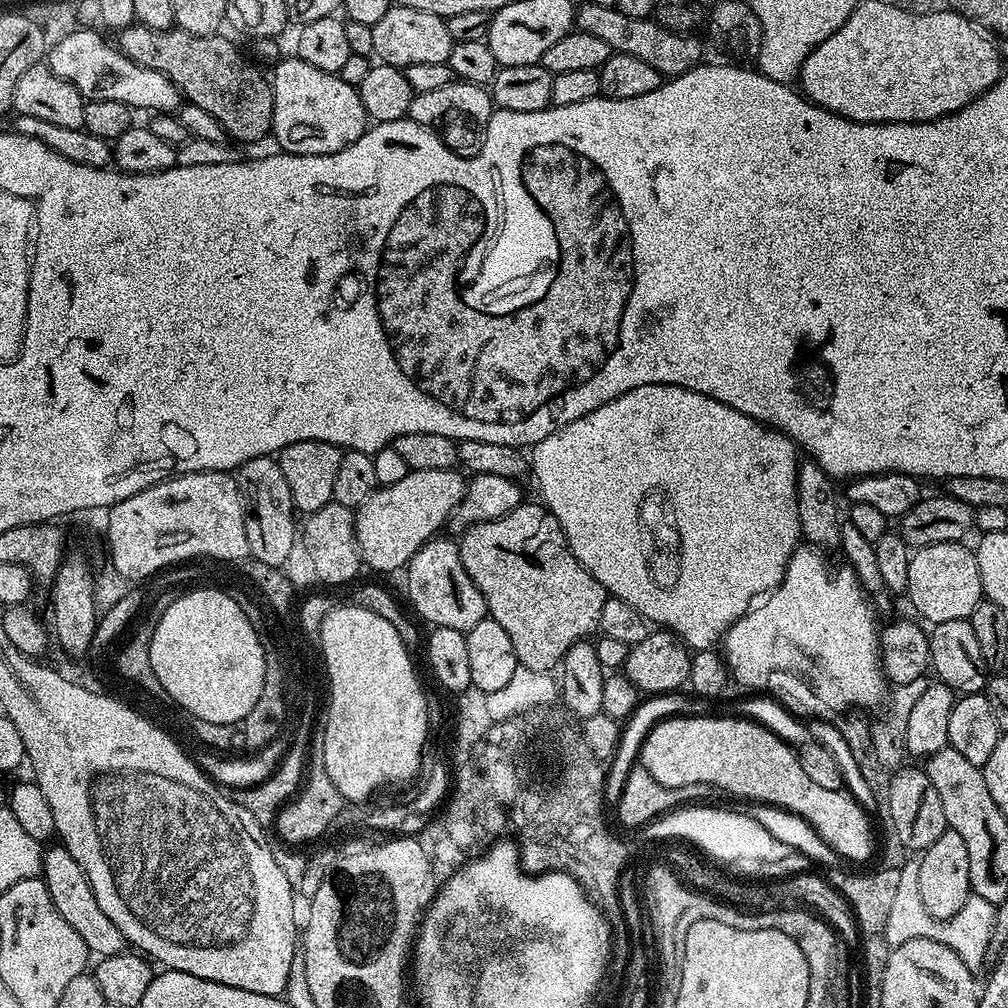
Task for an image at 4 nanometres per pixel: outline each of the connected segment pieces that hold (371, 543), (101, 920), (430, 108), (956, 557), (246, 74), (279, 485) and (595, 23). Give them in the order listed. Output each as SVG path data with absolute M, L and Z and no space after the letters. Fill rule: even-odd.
M456 468L446 470L409 471L406 478L387 486L377 487L376 491L355 509L356 545L360 548L360 559L376 572L396 572L403 569L414 558L414 554L427 541L441 531L445 523L451 521L453 512L462 502L466 487L465 477L460 477Z
M56 842L48 847L43 849L42 879L46 890L50 890L50 902L54 902L58 914L62 914L62 918L66 918L66 922L78 933L78 938L86 942L89 953L93 957L103 958L125 951L124 936L118 930L118 926L114 926L114 922L110 922L110 918L102 914L102 906L98 906L94 898L82 866L74 862L74 858L66 851L63 844ZM52 846L53 848L48 848Z
M450 82L446 86L438 86L438 90L415 93L407 119L430 129L451 152L457 152L459 156L477 156L484 145L484 135L493 111L494 105L487 87Z
M964 542L935 544L911 553L906 597L921 621L929 620L928 624L933 626L955 619L967 620L974 606L980 604L984 596L982 578L978 574L975 551L966 545Z
M133 26L119 29L118 47L126 58L166 74L181 97L187 103L202 106L210 118L218 118L231 139L233 136L244 144L256 144L272 130L272 85L269 77L260 73L259 66L240 53L234 41L220 35L194 36L175 26L166 30Z
M271 456L250 458L241 468L235 469L236 485L244 503L246 542L252 560L267 567L279 569L288 560L292 547L298 544L298 513L292 502L290 486L282 475L279 459Z
M595 2L584 5L581 3L576 14L575 27L586 34L594 34L594 38L606 42L606 46L610 46L613 52L642 58L642 62L654 66L654 70L658 70L664 78L681 76L705 59L704 48L696 37L698 35L666 29L652 18L630 18L630 14L622 14L616 7L598 6Z

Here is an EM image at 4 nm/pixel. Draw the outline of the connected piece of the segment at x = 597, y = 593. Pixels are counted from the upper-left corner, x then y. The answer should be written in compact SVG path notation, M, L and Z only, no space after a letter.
M521 502L514 510L510 510L505 516L499 516L497 520L473 524L471 528L459 537L460 557L462 566L466 566L466 574L478 586L482 598L488 607L488 616L510 637L510 643L514 645L517 665L528 667L530 671L553 671L563 661L564 655L579 640L588 640L591 632L599 629L602 618L602 606L606 606L608 592L574 558L574 554L568 548L564 537L564 531L560 528L558 518L548 511L543 503L528 504Z

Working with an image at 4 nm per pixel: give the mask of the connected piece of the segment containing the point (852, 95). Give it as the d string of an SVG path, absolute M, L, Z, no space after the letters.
M865 4L854 9L848 21L804 59L798 84L816 107L837 112L854 122L893 124L937 120L939 116L962 110L1000 79L1002 53L992 49L992 39L991 35L972 31L956 16L908 16L884 4Z

